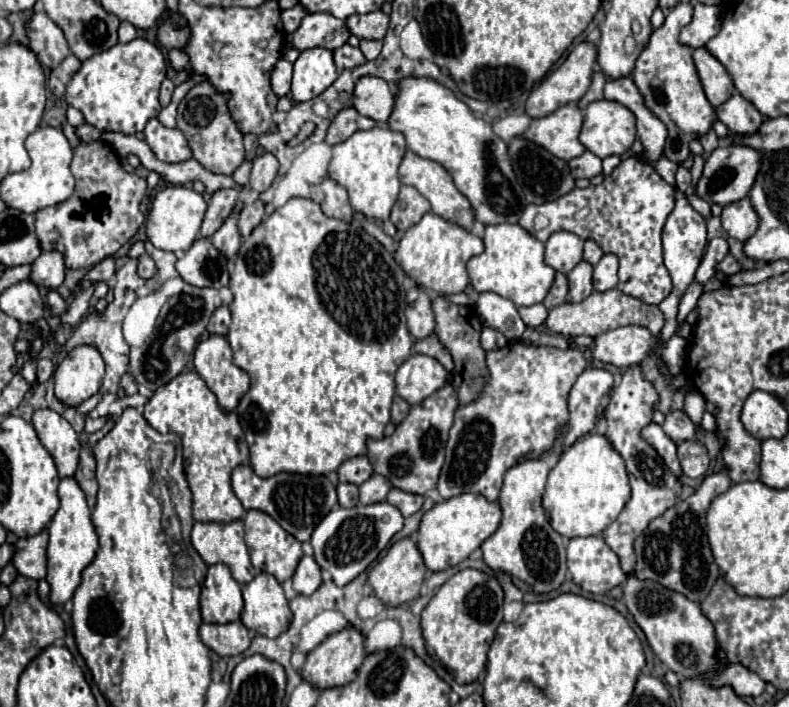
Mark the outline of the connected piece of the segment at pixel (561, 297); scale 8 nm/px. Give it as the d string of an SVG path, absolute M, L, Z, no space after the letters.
M558 272L554 284L552 284L550 292L548 292L548 296L544 298L544 306L548 310L552 310L552 308L564 304L566 302L566 296L568 296L568 280L566 280L566 276L562 272Z

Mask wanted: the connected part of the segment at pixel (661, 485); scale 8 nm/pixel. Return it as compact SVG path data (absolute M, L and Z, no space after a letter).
M632 366L622 374L618 386L612 390L610 402L604 412L606 424L608 424L606 438L610 440L610 444L614 446L614 450L622 456L622 460L626 464L632 498L626 502L620 516L604 530L602 538L612 548L612 552L620 558L620 566L626 574L632 574L634 566L636 566L634 540L648 528L648 524L654 518L662 516L668 508L672 508L676 504L676 498L682 488L682 484L674 478L674 474L670 470L666 470L658 452L642 438L642 430L648 424L652 424L652 414L656 410L656 404L658 404L656 388L652 386L652 382L648 382L642 376L640 366Z

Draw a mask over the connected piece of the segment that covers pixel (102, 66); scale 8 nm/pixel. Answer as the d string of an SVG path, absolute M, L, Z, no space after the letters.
M144 38L128 44L116 44L110 50L90 56L82 62L66 86L64 100L68 106L84 112L86 122L100 132L136 134L158 114L158 90L166 78L166 60L160 48Z

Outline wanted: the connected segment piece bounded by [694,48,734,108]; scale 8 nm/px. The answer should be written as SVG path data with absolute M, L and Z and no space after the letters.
M706 48L694 50L694 64L696 64L708 102L714 108L724 104L734 94L734 84L726 68Z

